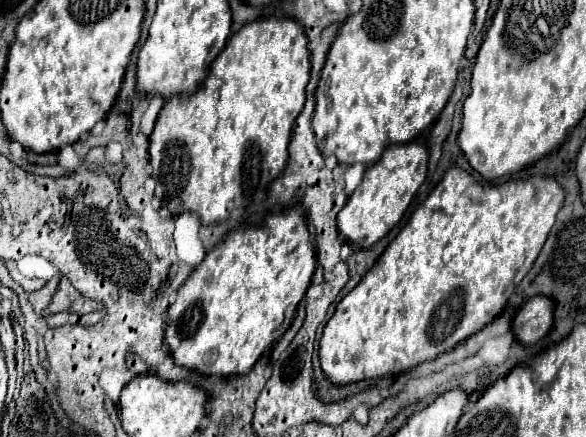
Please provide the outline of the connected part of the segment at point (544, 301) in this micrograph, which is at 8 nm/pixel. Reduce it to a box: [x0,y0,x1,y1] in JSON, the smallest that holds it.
[512,296,554,344]

